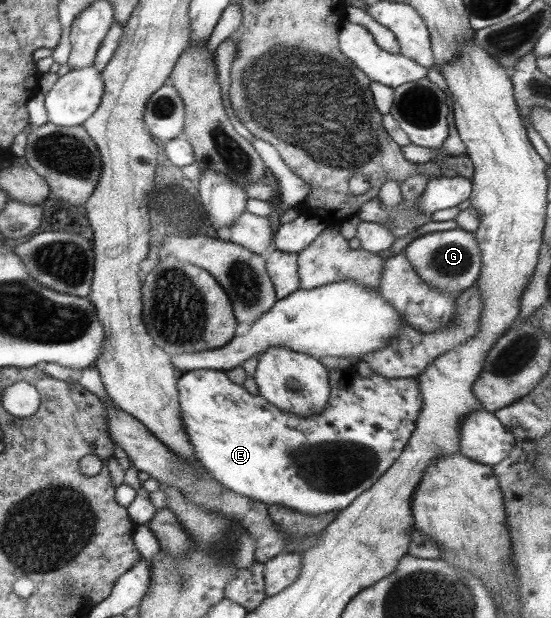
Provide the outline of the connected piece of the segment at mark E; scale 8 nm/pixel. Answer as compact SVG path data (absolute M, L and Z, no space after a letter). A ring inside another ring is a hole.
M197 369L178 374L176 382L176 390L178 395L178 412L179 419L184 429L187 441L191 444L194 456L197 462L201 464L208 476L221 484L225 489L236 493L238 496L247 496L251 500L255 500L265 504L279 504L283 508L291 508L294 512L309 514L316 516L329 512L339 512L354 497L357 497L362 491L369 489L383 475L386 469L397 457L401 455L402 449L406 447L406 442L414 430L414 425L421 409L422 397L418 391L417 377L389 379L377 374L370 374L369 377L361 377L355 371L340 370L328 371L329 397L320 414L307 417L299 417L282 412L278 407L265 401L258 393L250 394L242 385L235 385L225 372L219 372L211 369Z

